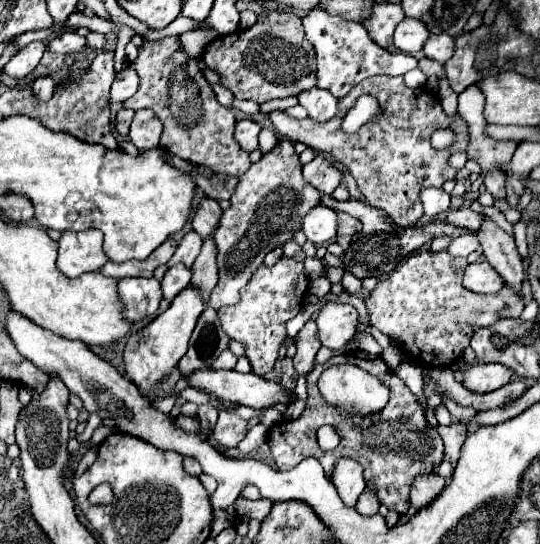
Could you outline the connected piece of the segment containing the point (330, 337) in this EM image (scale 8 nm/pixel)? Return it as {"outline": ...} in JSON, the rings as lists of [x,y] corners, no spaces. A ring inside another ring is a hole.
{"outline":[[[327,303],[315,319],[321,345],[329,349],[343,349],[345,343],[355,337],[357,317],[359,315],[353,305]]]}

